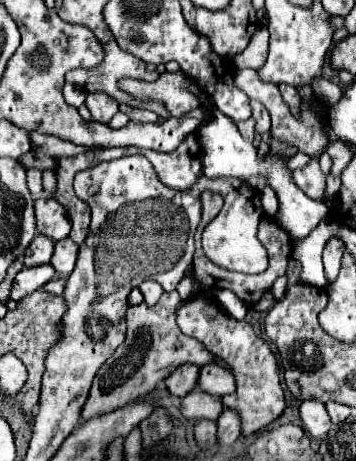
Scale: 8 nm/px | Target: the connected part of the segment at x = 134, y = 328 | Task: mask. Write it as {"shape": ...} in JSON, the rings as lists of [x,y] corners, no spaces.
{"shape":[[[176,291],[162,293],[160,301],[154,307],[146,303],[130,305],[126,313],[126,341],[112,353],[112,357],[98,369],[90,397],[82,411],[82,421],[92,419],[96,415],[114,411],[134,399],[148,395],[160,381],[164,381],[176,367],[184,363],[204,365],[212,363],[214,355],[194,337],[184,335],[176,325],[176,309],[180,305],[180,297]]]}

